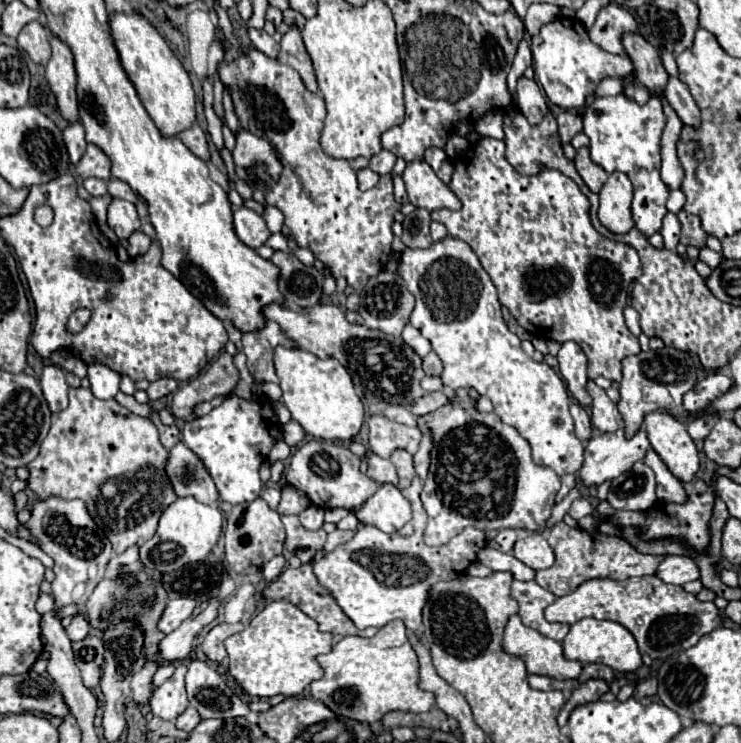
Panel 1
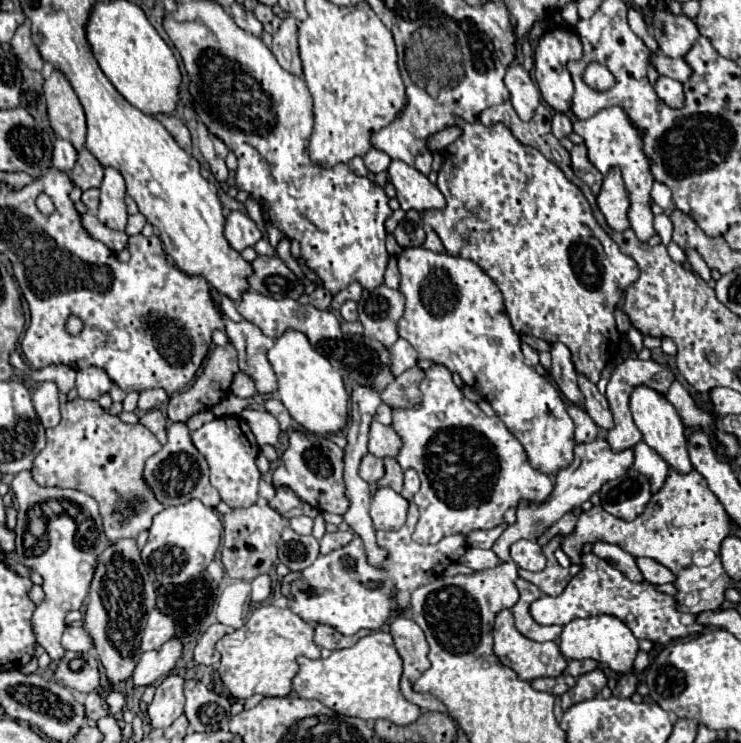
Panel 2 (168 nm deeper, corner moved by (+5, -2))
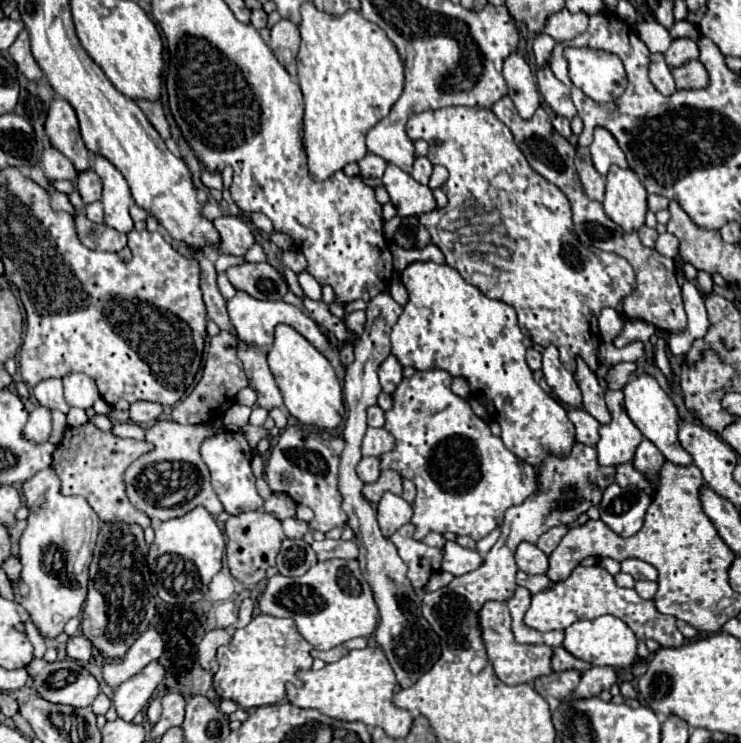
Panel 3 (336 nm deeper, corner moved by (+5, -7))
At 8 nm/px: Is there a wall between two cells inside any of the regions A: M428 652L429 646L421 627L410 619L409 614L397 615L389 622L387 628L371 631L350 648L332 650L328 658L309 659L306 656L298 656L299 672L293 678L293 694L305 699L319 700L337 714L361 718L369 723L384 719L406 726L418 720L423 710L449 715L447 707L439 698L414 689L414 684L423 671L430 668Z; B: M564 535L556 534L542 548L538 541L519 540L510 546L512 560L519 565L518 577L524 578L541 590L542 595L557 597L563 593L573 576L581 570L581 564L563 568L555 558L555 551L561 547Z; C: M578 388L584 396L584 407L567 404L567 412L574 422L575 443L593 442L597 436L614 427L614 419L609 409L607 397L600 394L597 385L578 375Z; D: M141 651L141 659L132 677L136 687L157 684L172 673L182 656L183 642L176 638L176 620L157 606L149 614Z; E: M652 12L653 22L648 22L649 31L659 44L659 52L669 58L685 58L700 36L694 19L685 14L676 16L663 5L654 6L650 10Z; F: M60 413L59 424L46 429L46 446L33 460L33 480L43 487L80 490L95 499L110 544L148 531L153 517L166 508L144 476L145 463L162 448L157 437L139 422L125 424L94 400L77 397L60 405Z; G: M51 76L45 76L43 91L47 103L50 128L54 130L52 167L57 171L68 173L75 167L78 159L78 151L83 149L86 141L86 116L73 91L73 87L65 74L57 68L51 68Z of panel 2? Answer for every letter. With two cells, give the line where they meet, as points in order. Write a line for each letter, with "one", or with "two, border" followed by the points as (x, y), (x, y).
A: two, border (387, 628), (402, 660), (400, 691), (422, 710)
B: two, border (543, 548), (546, 560), (543, 569), (538, 571), (520, 569)
C: two, border (584, 407), (590, 419), (603, 432)
D: two, border (175, 635), (158, 647), (142, 652)
E: one
F: one
G: two, border (55, 137), (65, 138), (78, 150)

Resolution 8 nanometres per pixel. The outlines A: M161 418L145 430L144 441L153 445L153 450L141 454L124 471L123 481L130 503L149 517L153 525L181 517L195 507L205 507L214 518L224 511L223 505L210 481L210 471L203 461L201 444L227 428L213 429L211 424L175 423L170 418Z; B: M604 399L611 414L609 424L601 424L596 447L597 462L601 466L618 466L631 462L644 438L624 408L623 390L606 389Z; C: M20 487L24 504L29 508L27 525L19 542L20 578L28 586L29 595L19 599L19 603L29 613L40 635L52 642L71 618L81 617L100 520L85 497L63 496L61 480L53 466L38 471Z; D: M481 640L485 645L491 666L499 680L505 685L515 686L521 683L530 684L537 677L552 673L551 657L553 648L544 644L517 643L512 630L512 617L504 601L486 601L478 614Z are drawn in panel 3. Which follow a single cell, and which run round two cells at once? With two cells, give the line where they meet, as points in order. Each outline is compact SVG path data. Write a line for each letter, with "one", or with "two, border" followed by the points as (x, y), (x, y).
A: one
B: one
C: one
D: one

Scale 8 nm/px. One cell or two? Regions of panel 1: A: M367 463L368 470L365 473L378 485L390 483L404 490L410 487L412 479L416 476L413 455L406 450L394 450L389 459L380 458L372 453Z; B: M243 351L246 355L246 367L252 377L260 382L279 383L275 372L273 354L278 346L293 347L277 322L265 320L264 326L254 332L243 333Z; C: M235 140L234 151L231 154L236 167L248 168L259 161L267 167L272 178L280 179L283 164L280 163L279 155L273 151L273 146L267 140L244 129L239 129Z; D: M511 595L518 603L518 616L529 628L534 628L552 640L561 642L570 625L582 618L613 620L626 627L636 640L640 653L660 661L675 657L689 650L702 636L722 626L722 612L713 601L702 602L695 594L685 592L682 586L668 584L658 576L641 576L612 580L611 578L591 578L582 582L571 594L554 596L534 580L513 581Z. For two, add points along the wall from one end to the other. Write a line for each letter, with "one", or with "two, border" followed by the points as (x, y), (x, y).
A: two, border (389, 458), (397, 473), (397, 485)
B: one
C: one
D: two, border (557, 597), (543, 611), (543, 615), (550, 622), (563, 622), (569, 625)

